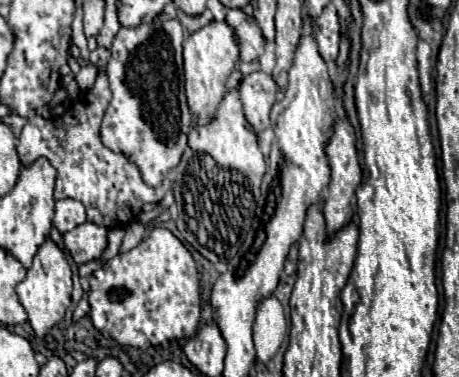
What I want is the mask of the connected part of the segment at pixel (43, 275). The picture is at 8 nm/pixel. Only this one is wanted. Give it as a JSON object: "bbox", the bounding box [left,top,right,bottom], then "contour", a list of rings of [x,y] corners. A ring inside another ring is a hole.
{"bbox":[16,238,72,338],"contour":[[[50,238],[40,246],[26,278],[16,286],[16,294],[28,314],[28,322],[30,322],[34,334],[38,338],[44,338],[48,334],[48,330],[52,330],[52,326],[56,326],[64,318],[64,312],[70,306],[72,272],[64,258],[64,252]]]}

